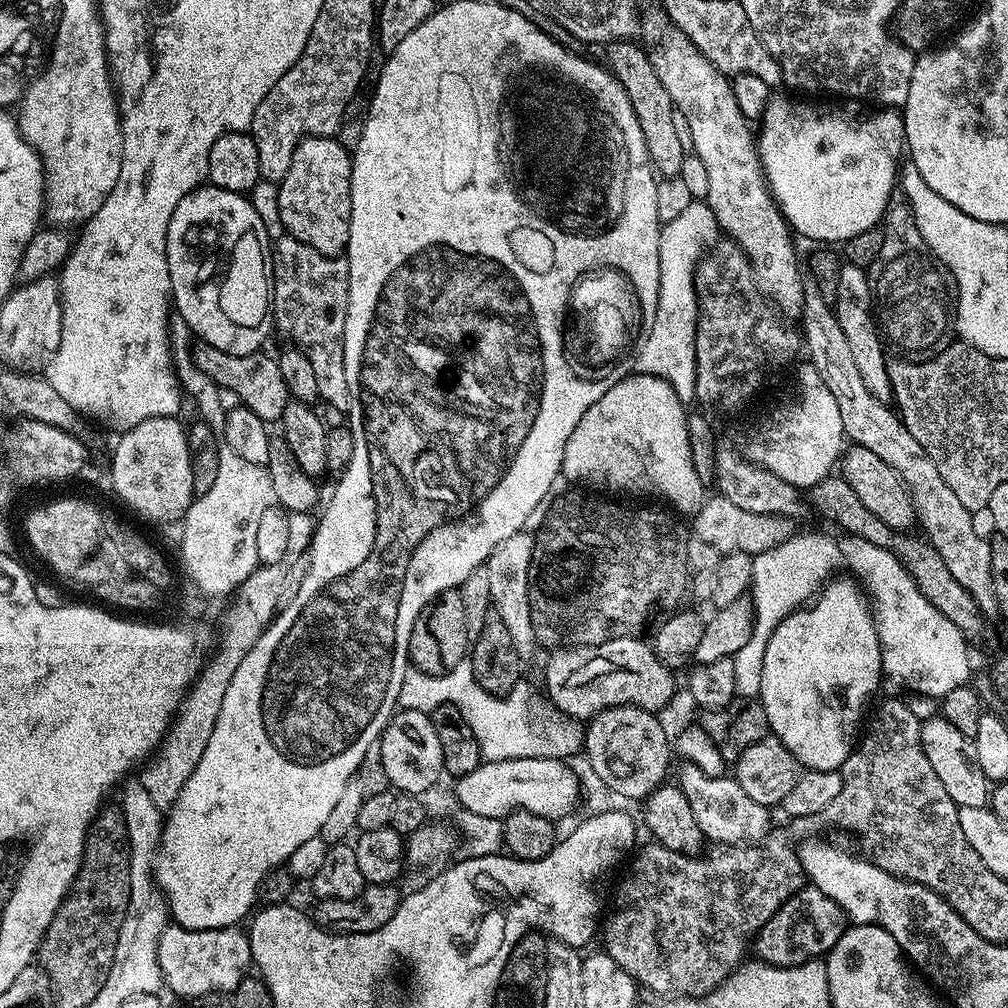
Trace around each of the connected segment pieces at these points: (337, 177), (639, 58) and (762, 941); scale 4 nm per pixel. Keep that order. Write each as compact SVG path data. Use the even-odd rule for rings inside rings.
M305 136L296 145L290 166L276 189L278 214L285 233L323 256L344 256L350 238L351 181L349 149L331 136Z
M616 40L607 45L606 67L614 78L618 78L618 82L622 82L622 90L626 90L630 106L634 106L638 126L642 126L642 135L646 137L649 162L661 177L679 177L682 170L682 142L676 137L674 127L676 109L672 107L670 94L666 94L666 86L662 86L650 56L643 47L635 44L632 40Z
M805 886L795 892L770 918L770 922L756 933L754 956L757 961L773 964L781 970L796 970L806 966L812 960L827 957L828 951L835 946L838 938L842 938L846 927L844 911L834 902L834 898L826 898L822 890Z

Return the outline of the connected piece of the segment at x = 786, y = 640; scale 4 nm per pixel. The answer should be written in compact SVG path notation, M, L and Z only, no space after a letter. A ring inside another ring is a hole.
M840 579L827 581L811 603L791 612L776 627L774 634L770 634L770 642L766 642L766 654L762 658L762 686L758 699L766 710L771 735L777 736L782 746L786 746L808 770L840 771L854 747L852 732L861 731L864 707L882 681L880 639L865 589L855 579Z

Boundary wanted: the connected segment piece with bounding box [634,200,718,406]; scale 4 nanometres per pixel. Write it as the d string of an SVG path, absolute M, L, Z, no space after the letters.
M693 200L686 210L674 218L670 223L660 229L660 241L658 242L658 270L660 281L658 282L658 310L654 314L652 329L640 342L636 349L635 371L642 376L657 376L666 382L678 394L678 398L688 406L696 400L696 319L698 318L698 306L696 305L696 291L694 290L694 274L696 264L704 255L706 249L717 237L718 229L716 219L710 210L710 206L704 200Z

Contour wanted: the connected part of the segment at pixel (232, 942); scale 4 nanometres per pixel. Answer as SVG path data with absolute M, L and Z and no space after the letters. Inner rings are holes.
M175 922L165 926L156 950L163 987L179 998L208 998L216 994L212 992L231 994L252 964L247 931L236 927L210 926L196 932Z

